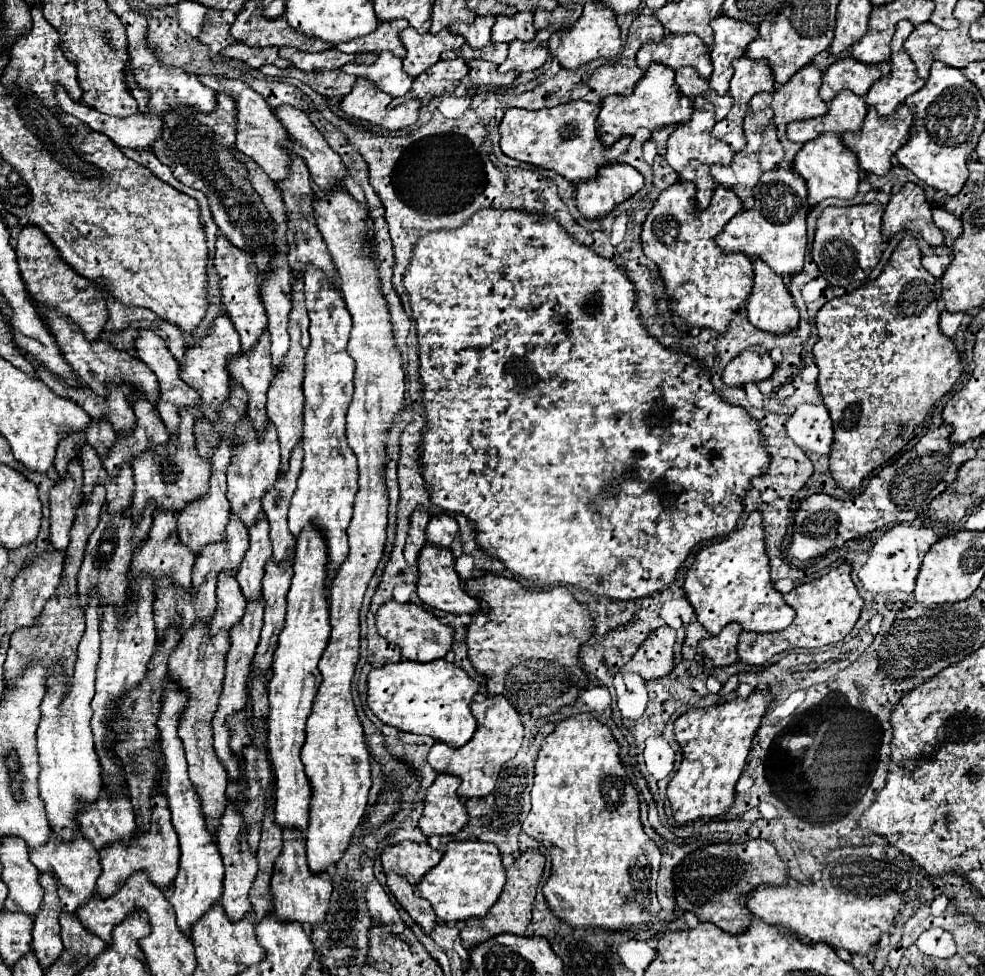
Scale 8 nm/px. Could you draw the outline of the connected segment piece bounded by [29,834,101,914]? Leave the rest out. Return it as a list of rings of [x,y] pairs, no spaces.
[[[51,834],[51,842],[43,846],[43,850],[29,850],[29,854],[31,854],[31,862],[37,866],[41,874],[51,874],[57,880],[63,912],[75,914],[77,908],[85,906],[95,896],[97,878],[101,876],[99,852],[91,850],[85,838],[79,838],[79,842],[71,842],[71,846],[63,846],[63,842],[59,842],[59,838]]]

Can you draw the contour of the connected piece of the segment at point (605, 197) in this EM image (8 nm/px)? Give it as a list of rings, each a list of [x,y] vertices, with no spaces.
[[[609,164],[599,170],[599,178],[577,186],[575,202],[585,220],[603,220],[619,204],[643,188],[641,172],[627,164]]]

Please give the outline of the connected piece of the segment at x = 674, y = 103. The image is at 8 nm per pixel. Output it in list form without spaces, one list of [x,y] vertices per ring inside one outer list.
[[[651,64],[643,78],[637,82],[631,96],[611,96],[601,102],[601,112],[597,120],[597,132],[601,142],[609,148],[623,136],[635,136],[639,128],[659,130],[665,126],[679,126],[687,122],[693,114],[693,102],[679,92],[675,86],[675,72],[667,66]]]

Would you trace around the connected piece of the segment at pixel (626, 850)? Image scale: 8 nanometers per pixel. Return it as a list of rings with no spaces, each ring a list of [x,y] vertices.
[[[579,714],[565,718],[555,726],[535,762],[531,812],[523,822],[523,832],[537,840],[551,856],[551,876],[543,886],[543,896],[551,912],[573,928],[629,930],[647,924],[647,920],[653,920],[661,910],[655,894],[661,852],[639,822],[637,790],[623,776],[627,772],[621,766],[617,752],[619,746],[613,740],[611,730],[591,718],[591,714]]]

